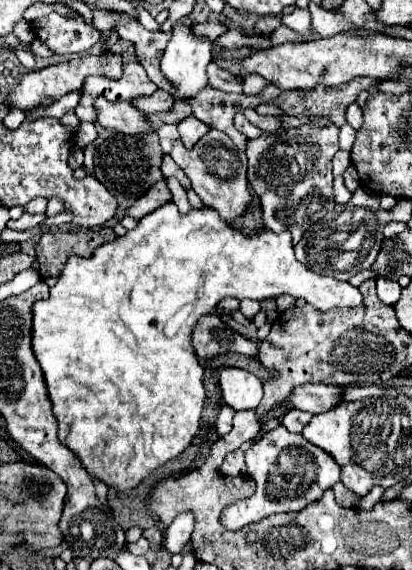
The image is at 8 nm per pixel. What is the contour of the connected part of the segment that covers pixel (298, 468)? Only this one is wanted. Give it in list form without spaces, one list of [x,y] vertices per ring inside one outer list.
[[[285,426],[269,430],[261,440],[245,450],[247,472],[257,482],[257,492],[249,500],[241,500],[223,510],[221,522],[227,530],[239,530],[275,512],[297,512],[319,500],[327,488],[339,482],[341,466],[325,450],[307,442],[301,434],[289,432]]]

